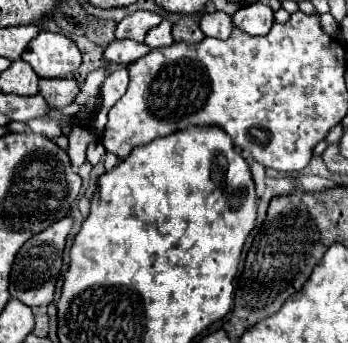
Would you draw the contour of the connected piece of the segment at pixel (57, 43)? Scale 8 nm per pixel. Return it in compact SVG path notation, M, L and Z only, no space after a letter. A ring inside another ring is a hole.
M40 32L34 40L30 40L22 60L32 64L40 78L68 78L82 62L76 44L56 32Z

